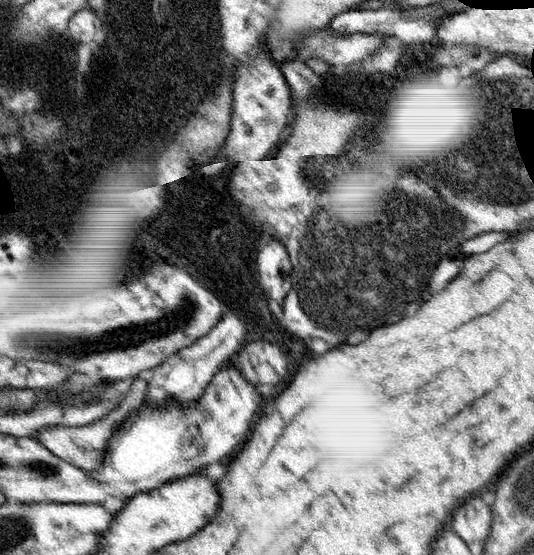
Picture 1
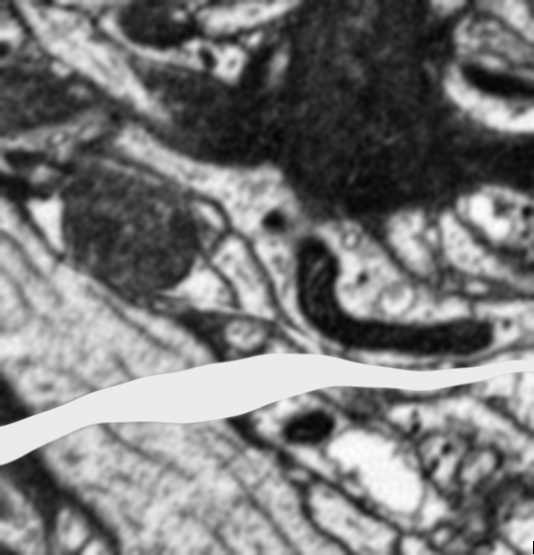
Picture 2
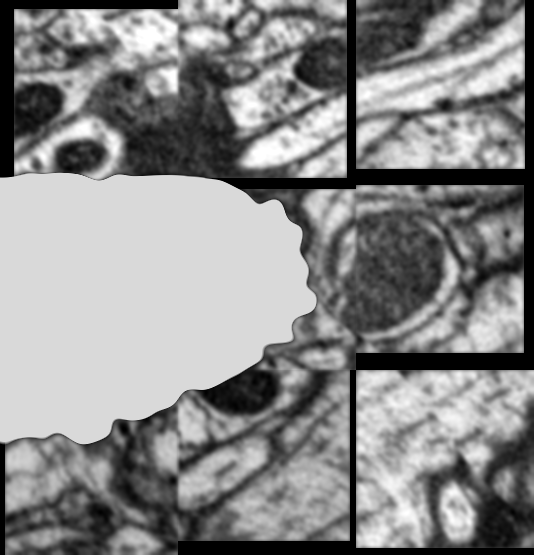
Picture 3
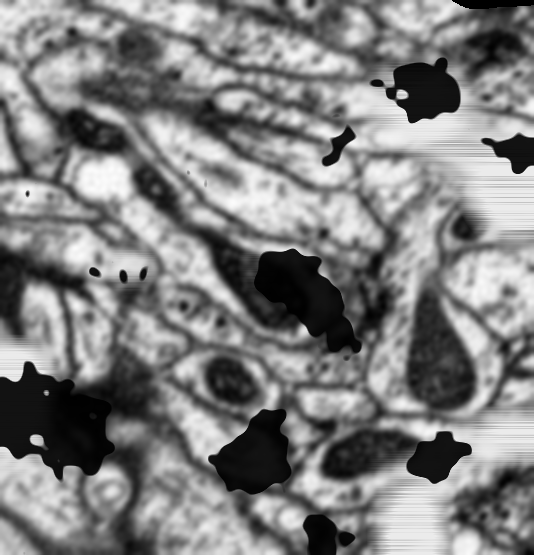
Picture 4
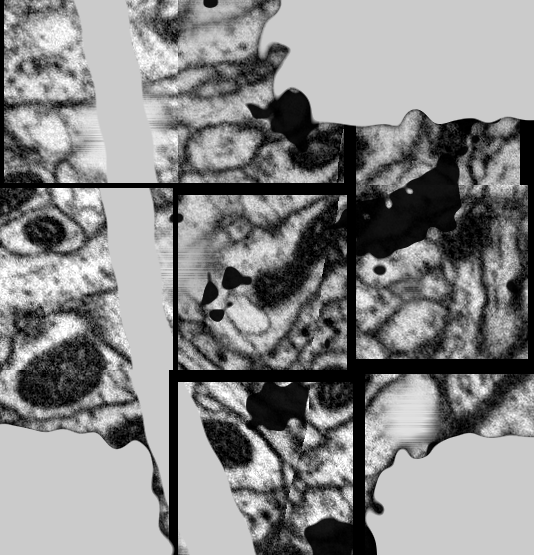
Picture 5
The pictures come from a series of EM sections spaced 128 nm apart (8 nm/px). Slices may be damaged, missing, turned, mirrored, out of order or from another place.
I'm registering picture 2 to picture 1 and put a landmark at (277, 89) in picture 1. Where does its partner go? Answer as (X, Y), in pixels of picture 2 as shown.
(253, 67)

